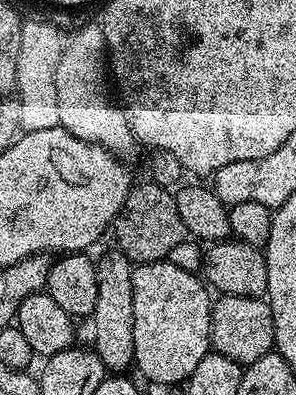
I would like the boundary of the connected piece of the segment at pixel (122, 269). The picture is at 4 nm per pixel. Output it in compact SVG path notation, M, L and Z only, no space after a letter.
M111 249L111 254L106 254L101 259L97 259L96 265L96 308L92 315L94 322L94 342L92 349L100 356L100 360L110 372L126 372L134 366L134 313L132 312L132 276L134 266L129 258L121 250Z

